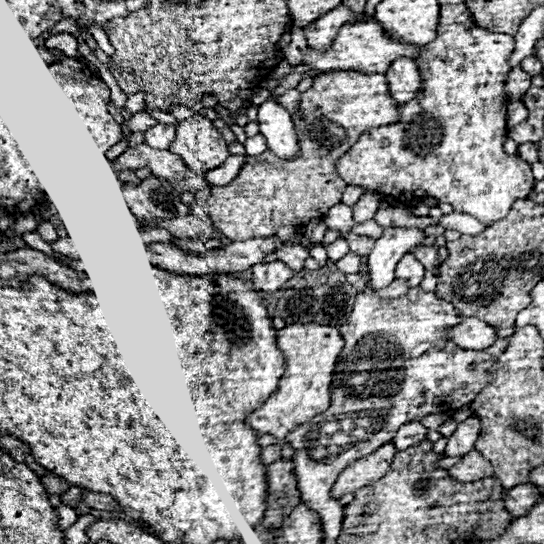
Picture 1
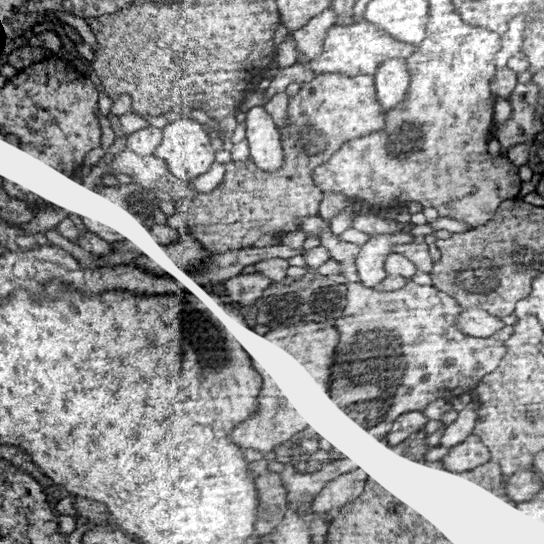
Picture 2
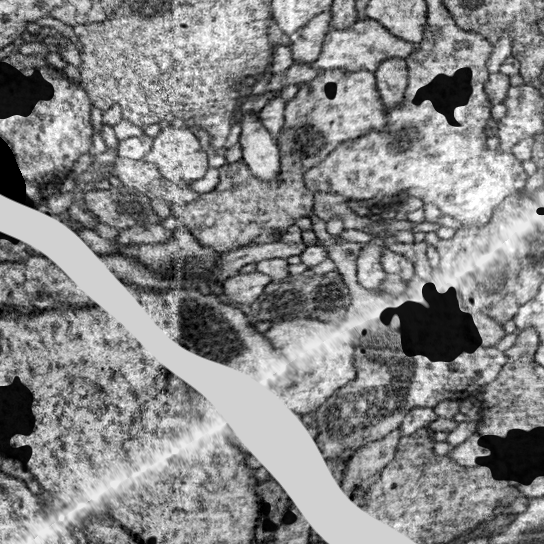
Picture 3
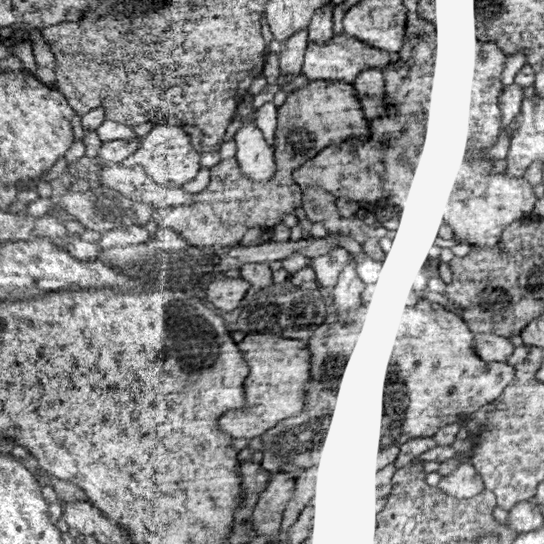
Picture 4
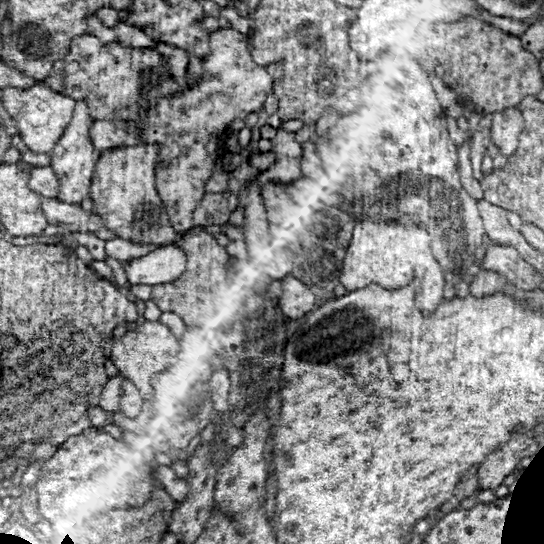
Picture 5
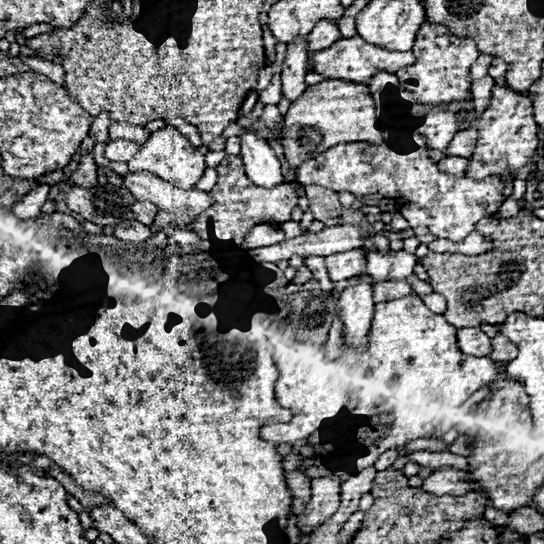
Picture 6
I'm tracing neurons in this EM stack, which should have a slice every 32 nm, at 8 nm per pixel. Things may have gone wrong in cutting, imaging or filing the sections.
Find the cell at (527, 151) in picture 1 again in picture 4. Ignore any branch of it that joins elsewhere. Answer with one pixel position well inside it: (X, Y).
(533, 175)

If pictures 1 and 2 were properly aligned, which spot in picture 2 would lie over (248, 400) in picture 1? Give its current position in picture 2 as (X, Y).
(226, 416)

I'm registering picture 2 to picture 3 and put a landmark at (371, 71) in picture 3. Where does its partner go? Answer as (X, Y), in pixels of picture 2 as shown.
(371, 74)

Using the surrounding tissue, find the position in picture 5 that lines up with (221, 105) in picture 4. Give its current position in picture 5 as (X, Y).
(97, 296)

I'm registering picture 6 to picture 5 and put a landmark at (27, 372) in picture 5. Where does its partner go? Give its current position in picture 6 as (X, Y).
(134, 45)

